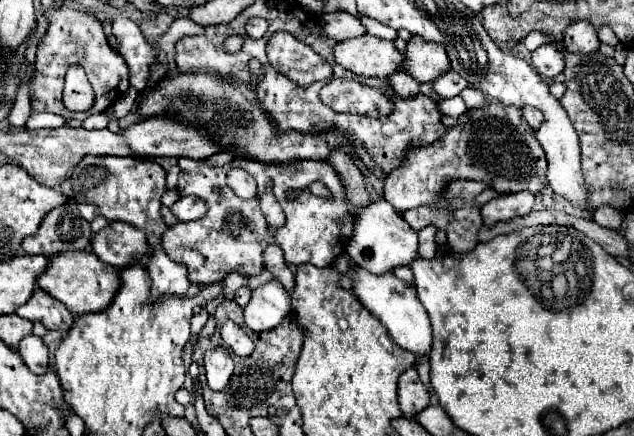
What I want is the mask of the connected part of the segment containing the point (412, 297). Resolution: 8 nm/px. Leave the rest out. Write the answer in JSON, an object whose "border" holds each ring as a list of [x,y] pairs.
{"border":[[[356,268],[354,294],[358,296],[358,300],[362,300],[362,304],[374,316],[378,316],[382,320],[382,324],[388,328],[392,340],[400,348],[412,352],[416,360],[430,356],[430,348],[432,348],[432,324],[430,324],[428,312],[424,310],[424,306],[416,298],[414,284],[406,284],[406,282],[398,280],[394,274],[374,276],[374,274],[370,274],[370,272],[362,270],[362,268]]]}

